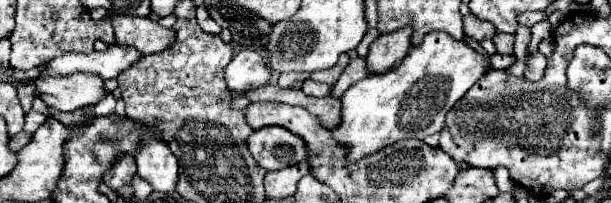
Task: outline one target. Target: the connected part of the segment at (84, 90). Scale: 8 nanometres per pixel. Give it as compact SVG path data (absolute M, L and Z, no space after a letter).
M70 74L68 78L36 78L34 94L44 100L48 108L72 112L82 106L100 102L104 94L104 80L94 74Z

